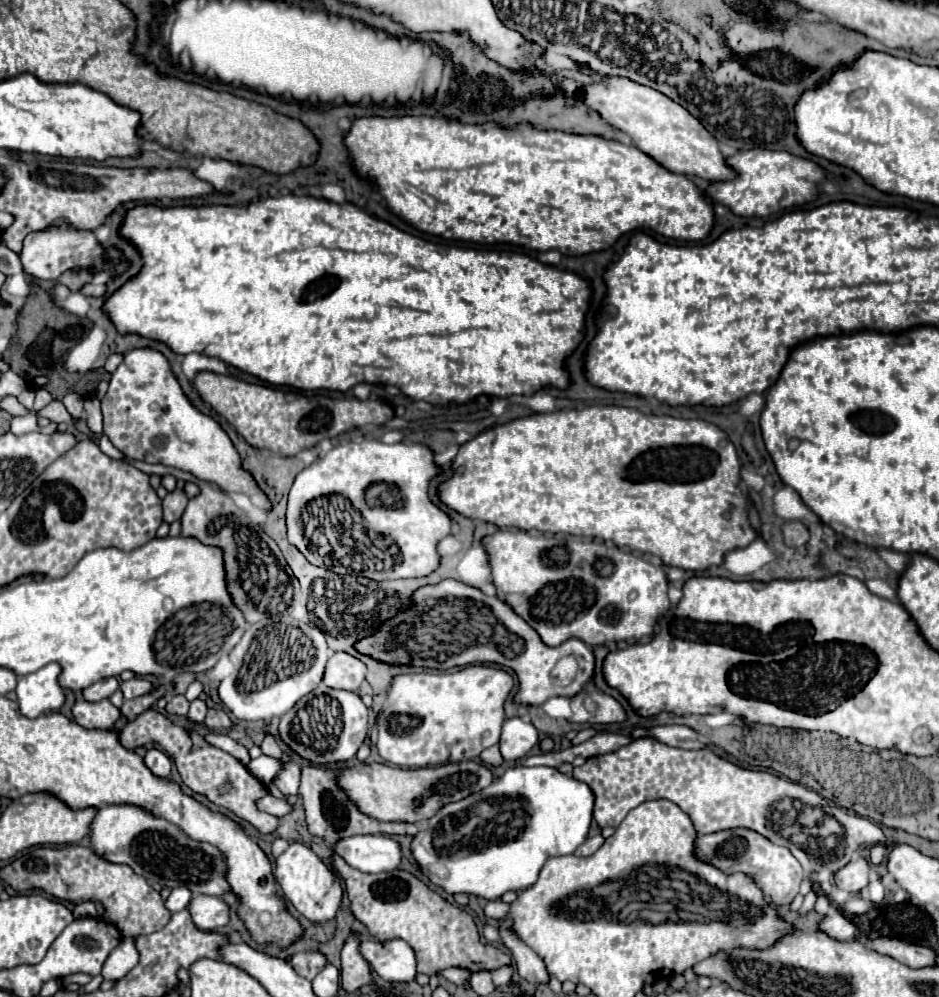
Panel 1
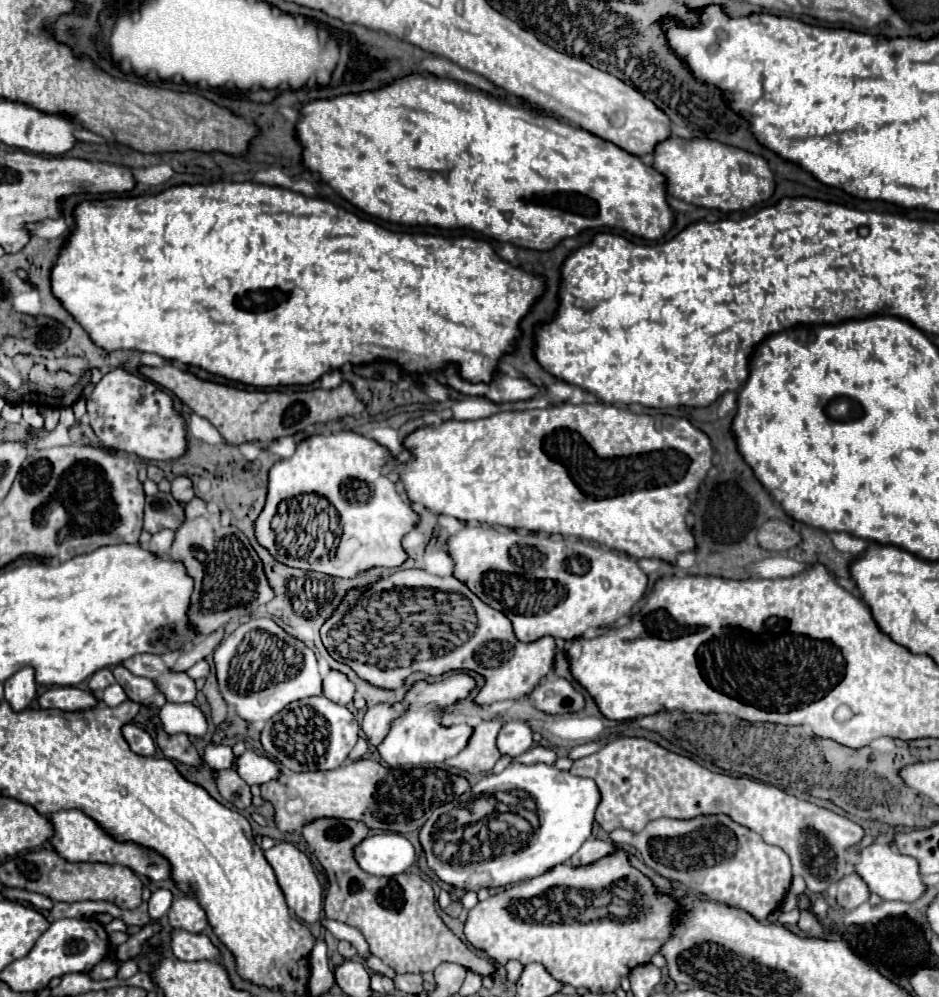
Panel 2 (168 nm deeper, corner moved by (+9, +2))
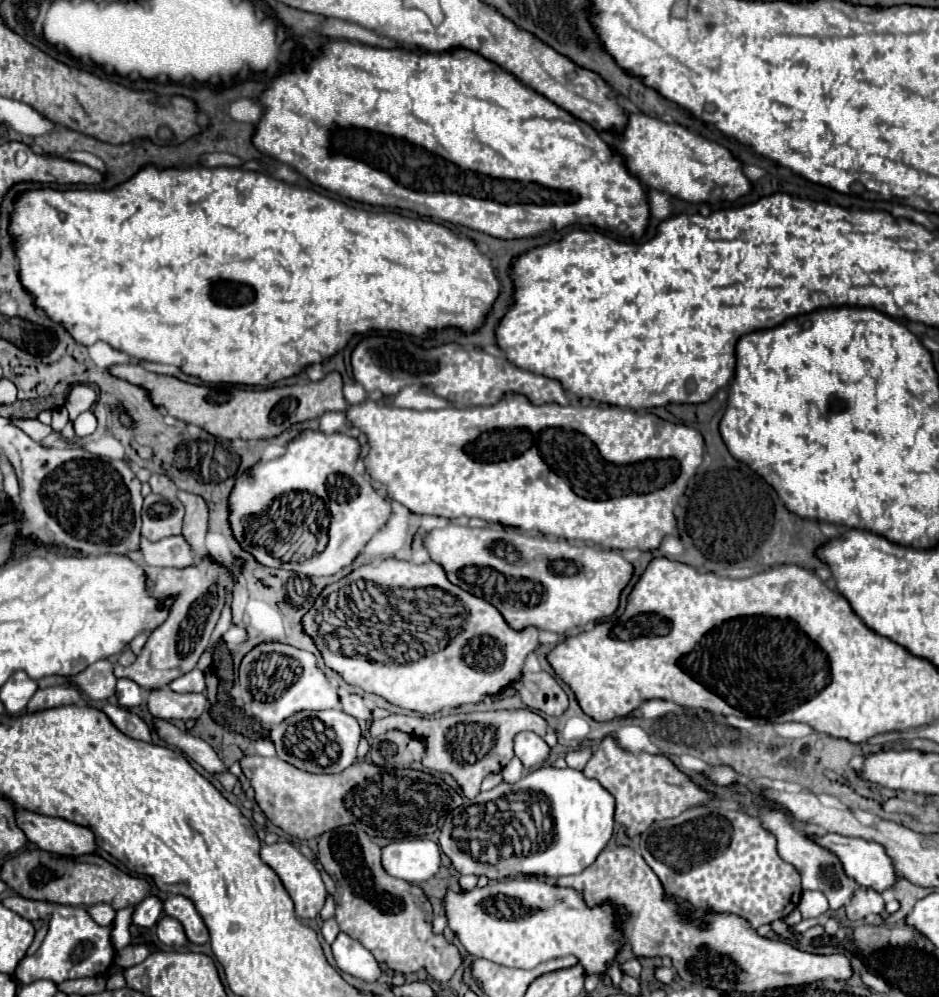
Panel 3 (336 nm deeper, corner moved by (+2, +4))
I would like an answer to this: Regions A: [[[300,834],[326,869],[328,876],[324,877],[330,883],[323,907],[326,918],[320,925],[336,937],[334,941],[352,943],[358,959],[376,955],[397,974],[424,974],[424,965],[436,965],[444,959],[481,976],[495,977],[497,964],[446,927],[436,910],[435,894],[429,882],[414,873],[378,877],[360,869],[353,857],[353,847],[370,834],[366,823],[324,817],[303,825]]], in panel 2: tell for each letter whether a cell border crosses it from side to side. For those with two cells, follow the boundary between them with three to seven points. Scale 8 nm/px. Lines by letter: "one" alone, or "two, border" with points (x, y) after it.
A: two, border (326, 918), (339, 920), (356, 928), (365, 939), (371, 953)

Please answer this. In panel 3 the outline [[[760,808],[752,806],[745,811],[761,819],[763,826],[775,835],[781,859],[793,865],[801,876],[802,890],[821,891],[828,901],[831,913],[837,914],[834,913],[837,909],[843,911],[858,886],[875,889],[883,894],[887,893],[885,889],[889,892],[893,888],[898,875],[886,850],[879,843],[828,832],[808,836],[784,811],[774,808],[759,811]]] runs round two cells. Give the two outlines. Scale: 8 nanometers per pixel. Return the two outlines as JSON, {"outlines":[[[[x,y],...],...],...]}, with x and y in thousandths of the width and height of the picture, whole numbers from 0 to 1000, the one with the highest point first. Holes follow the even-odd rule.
{"outlines":[[[[801,808],[796,809],[793,813],[798,817],[810,821],[813,828],[825,838],[832,862],[845,868],[851,875],[851,879],[853,879],[854,893],[874,894],[882,904],[885,916],[891,917],[888,916],[891,912],[898,914],[914,889],[909,883],[902,880],[902,877],[898,875],[898,869],[894,861],[874,850],[874,848],[867,846],[863,839],[851,831],[835,813],[824,810],[813,810],[819,813],[808,813],[809,810],[808,808]]],[[[882,835],[863,838],[863,842],[894,861],[898,869],[898,875],[902,877],[902,880],[909,883],[913,889],[932,892],[933,895],[942,897],[945,896],[942,892],[946,892],[946,895],[949,894],[953,884],[956,882],[951,865],[949,865],[941,850],[936,846]]]]}

